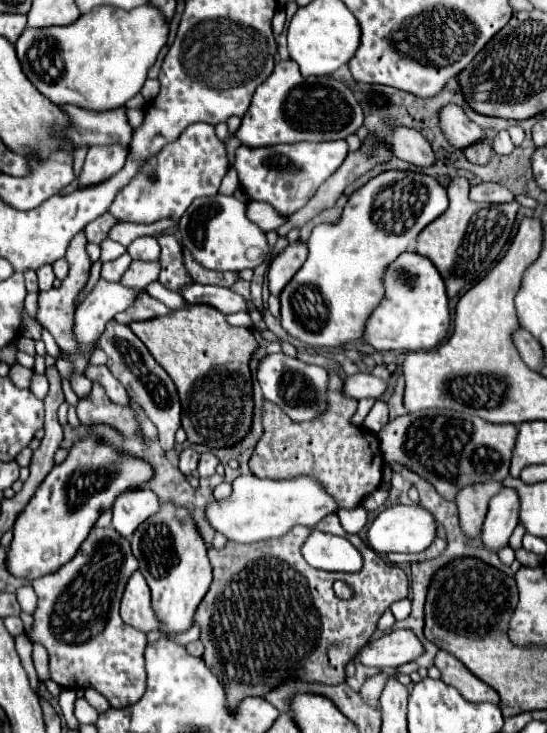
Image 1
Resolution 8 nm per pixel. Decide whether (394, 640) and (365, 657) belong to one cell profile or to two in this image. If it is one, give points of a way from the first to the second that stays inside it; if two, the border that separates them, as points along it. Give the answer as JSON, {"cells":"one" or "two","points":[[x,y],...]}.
{"cells":"one","points":[[383,657]]}

